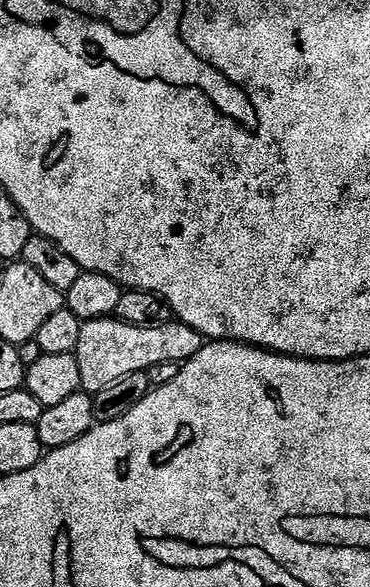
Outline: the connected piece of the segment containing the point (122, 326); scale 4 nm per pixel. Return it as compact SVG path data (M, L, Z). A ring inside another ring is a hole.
M102 317L82 322L74 355L81 366L83 389L94 395L105 391L109 383L125 379L125 375L147 373L157 364L174 361L185 363L193 355L197 355L204 344L202 335L178 319L168 319L153 325L130 325L115 317Z

